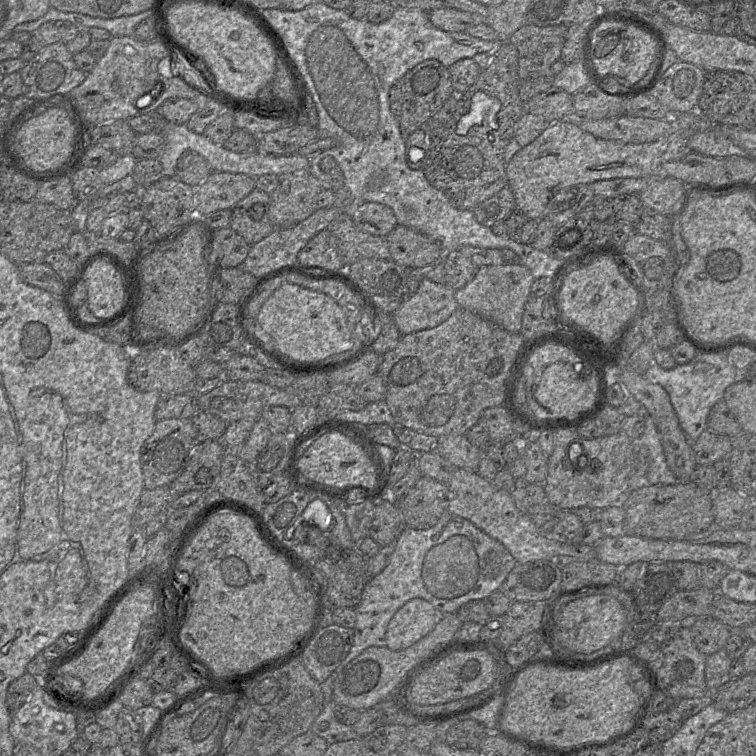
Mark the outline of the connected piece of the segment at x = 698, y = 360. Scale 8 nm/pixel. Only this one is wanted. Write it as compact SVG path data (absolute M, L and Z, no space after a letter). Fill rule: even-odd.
M697 353L688 363L677 364L671 369L652 363L643 375L648 381L666 390L680 426L692 443L707 429L711 409L723 400L725 390L739 379L740 372L731 362L729 354Z

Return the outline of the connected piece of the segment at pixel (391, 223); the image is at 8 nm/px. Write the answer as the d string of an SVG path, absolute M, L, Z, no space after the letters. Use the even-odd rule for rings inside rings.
M364 202L351 218L357 229L375 236L387 237L398 225L390 207L375 202Z

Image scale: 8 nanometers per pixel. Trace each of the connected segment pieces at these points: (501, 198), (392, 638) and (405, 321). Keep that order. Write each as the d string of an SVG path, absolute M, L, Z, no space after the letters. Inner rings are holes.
M507 186L473 209L476 220L486 227L504 221L516 209L512 190Z
M411 599L390 620L385 635L386 647L398 651L412 646L433 630L439 617L428 601Z
M424 279L416 293L404 299L391 315L402 335L434 328L458 308L455 291Z

